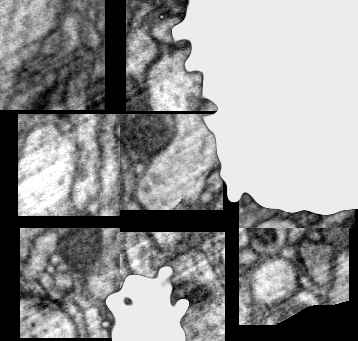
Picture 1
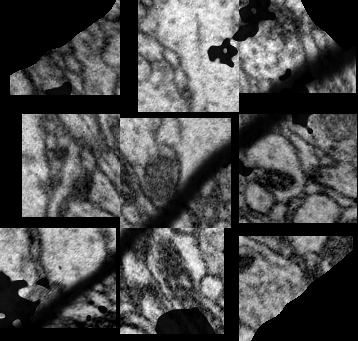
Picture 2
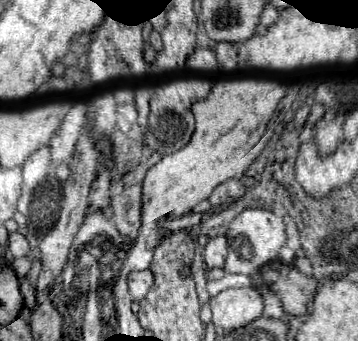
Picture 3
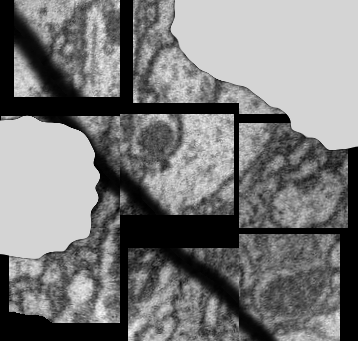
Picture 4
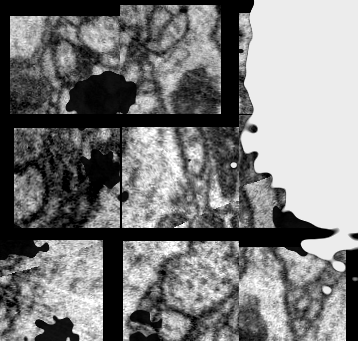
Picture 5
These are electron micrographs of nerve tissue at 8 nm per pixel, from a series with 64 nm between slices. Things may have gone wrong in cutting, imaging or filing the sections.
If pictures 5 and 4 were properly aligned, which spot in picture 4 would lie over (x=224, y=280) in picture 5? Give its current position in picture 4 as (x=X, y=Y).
(x=155, y=79)

